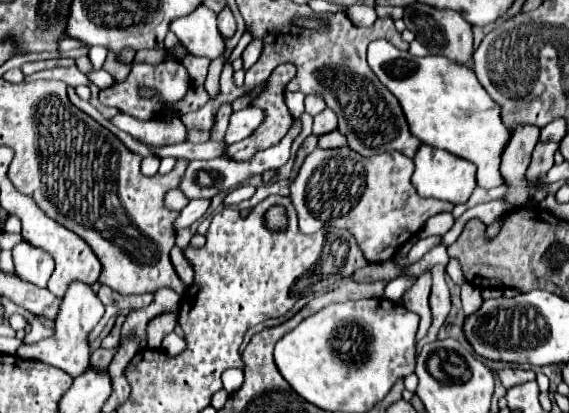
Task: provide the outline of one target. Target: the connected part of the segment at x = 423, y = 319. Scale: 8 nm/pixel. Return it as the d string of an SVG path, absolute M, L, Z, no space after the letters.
M426 271L424 275L418 277L414 287L404 295L404 307L408 307L410 311L420 315L420 327L416 333L416 341L420 341L426 335L426 331L432 323L432 315L430 315L430 307L428 307L428 295L430 295L430 273Z

